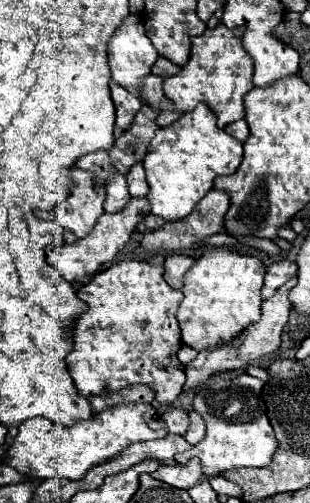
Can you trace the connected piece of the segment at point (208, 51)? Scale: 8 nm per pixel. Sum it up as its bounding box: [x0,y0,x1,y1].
[164,24,254,128]

